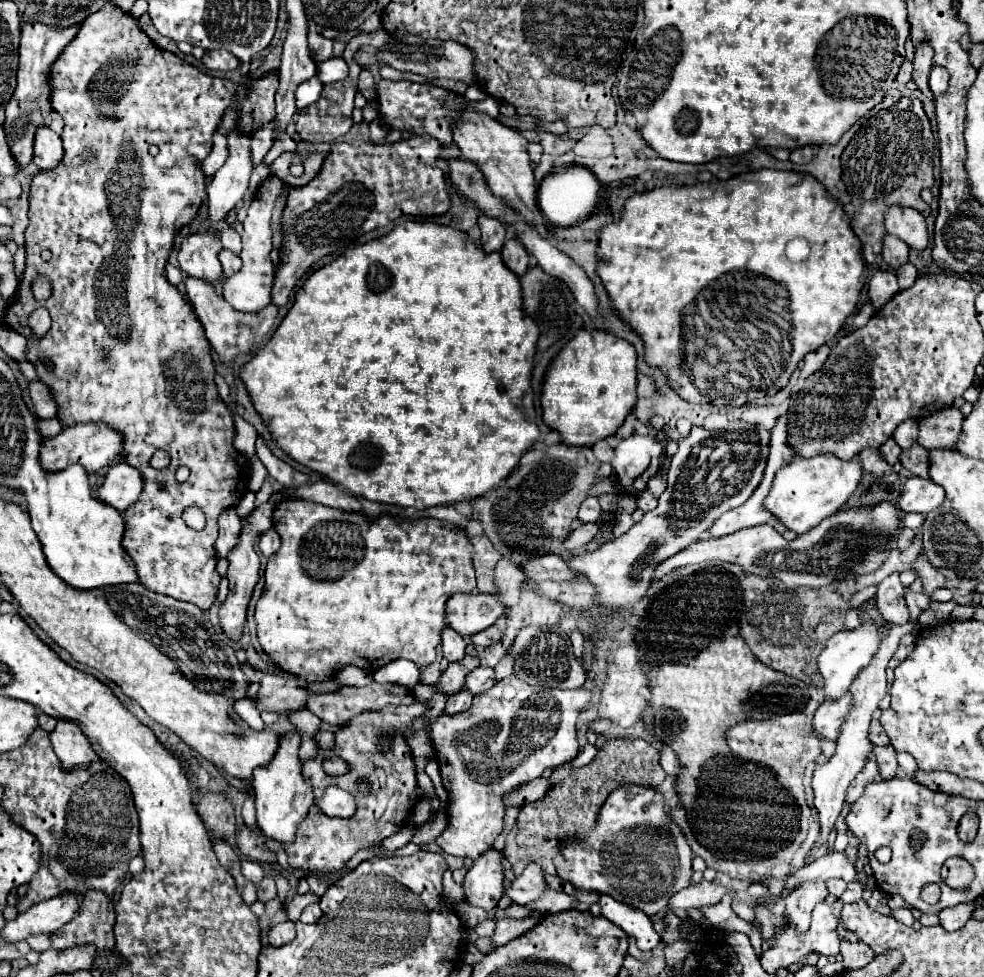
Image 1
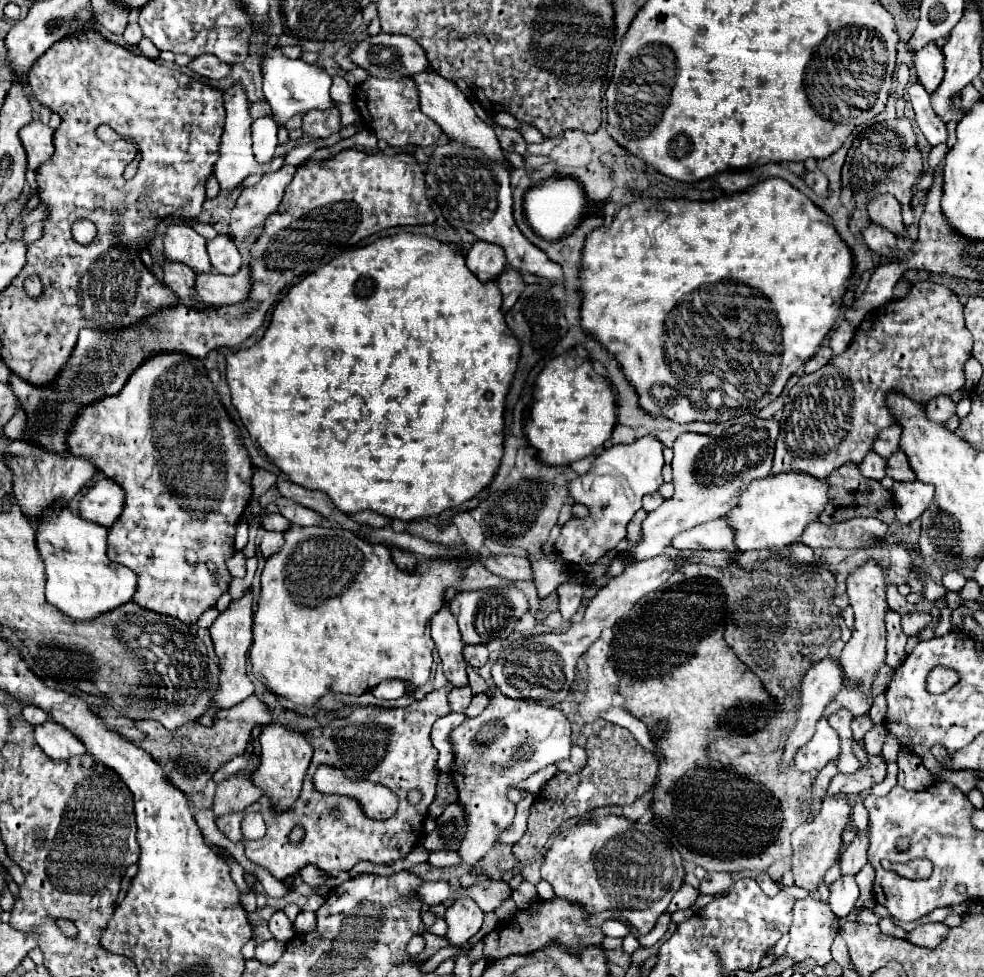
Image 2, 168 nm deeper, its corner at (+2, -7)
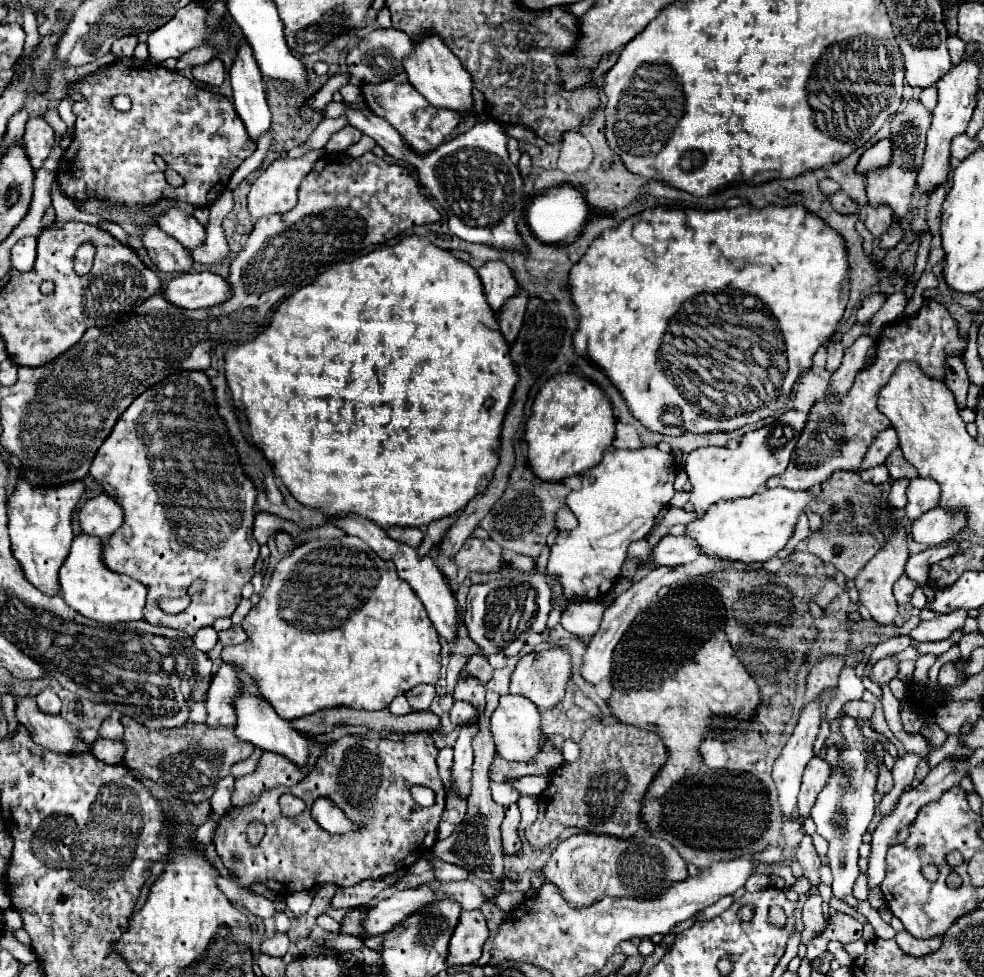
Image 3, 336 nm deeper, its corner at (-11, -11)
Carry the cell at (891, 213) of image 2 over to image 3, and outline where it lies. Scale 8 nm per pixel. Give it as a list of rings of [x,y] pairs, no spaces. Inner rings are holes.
[[[906,99],[898,117],[892,123],[892,143],[894,143],[894,157],[890,167],[886,169],[878,169],[878,171],[870,171],[868,177],[868,201],[872,207],[880,207],[880,205],[888,205],[894,215],[898,219],[906,219],[912,215],[912,195],[914,195],[914,187],[916,187],[916,175],[922,167],[922,153],[926,147],[926,131],[930,127],[930,111],[918,103],[918,99]]]

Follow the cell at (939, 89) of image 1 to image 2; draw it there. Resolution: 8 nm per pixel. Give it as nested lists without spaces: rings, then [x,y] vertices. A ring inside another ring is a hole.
[[[931,41],[923,49],[913,53],[913,67],[919,83],[925,87],[927,93],[935,91],[939,83],[943,81],[943,53],[941,49]]]

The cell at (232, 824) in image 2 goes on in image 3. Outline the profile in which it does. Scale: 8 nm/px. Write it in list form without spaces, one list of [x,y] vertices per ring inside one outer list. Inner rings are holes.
[[[368,731],[366,735],[346,735],[338,741],[324,741],[322,753],[314,765],[314,769],[300,779],[300,783],[292,787],[276,787],[262,793],[262,797],[248,807],[232,807],[220,821],[214,833],[214,845],[222,859],[222,863],[234,871],[240,879],[240,887],[250,887],[252,883],[264,883],[270,891],[290,895],[296,891],[306,891],[318,887],[322,883],[334,883],[338,887],[352,887],[362,879],[378,879],[400,869],[408,869],[418,859],[426,857],[438,839],[438,823],[444,811],[446,791],[440,783],[440,773],[436,769],[438,747],[432,741],[428,731],[418,731],[412,735],[396,735],[384,731]],[[412,785],[424,785],[434,789],[436,803],[430,809],[422,809],[414,803],[410,795]],[[282,793],[292,793],[306,803],[306,809],[298,817],[284,817],[278,809],[278,797]],[[330,797],[340,809],[344,809],[346,817],[364,825],[360,831],[350,831],[342,835],[332,835],[322,831],[322,827],[314,821],[310,809],[314,799]],[[260,821],[266,827],[266,833],[258,845],[248,843],[248,825]]]

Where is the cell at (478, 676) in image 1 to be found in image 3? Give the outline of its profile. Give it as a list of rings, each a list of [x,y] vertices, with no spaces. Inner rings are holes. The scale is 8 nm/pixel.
[[[456,701],[454,707],[450,709],[450,721],[454,725],[464,725],[468,721],[472,721],[476,717],[476,709],[472,707],[472,703],[464,703],[464,701]]]

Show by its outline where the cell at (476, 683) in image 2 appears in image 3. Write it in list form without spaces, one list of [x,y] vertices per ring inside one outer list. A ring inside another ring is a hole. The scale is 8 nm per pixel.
[[[488,691],[486,693],[486,709],[480,713],[480,731],[478,735],[472,739],[472,747],[474,747],[474,767],[472,767],[472,789],[470,789],[470,797],[468,797],[468,811],[464,815],[464,819],[456,825],[456,829],[452,831],[450,837],[440,839],[434,847],[432,847],[432,855],[440,861],[446,863],[454,863],[460,865],[464,869],[470,871],[472,877],[484,879],[488,883],[478,883],[484,891],[484,895],[488,897],[488,901],[480,907],[480,911],[486,915],[488,927],[492,931],[492,935],[496,933],[498,925],[504,921],[504,911],[500,911],[494,905],[494,897],[500,893],[502,885],[500,885],[500,877],[504,873],[504,853],[502,853],[502,839],[500,839],[500,823],[504,819],[504,807],[496,805],[490,797],[490,779],[488,779],[488,767],[496,755],[492,737],[490,737],[490,717],[494,713],[494,709],[498,707],[498,695]]]

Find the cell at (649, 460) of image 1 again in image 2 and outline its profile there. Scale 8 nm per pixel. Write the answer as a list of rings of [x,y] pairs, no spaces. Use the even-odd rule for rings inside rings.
[[[645,435],[631,445],[613,445],[595,457],[589,471],[569,483],[569,493],[575,503],[589,509],[587,519],[569,519],[561,527],[561,535],[555,541],[555,551],[567,567],[589,573],[591,567],[613,551],[621,539],[625,539],[625,527],[641,509],[641,499],[647,493],[659,491],[663,485],[663,445],[653,437]]]

